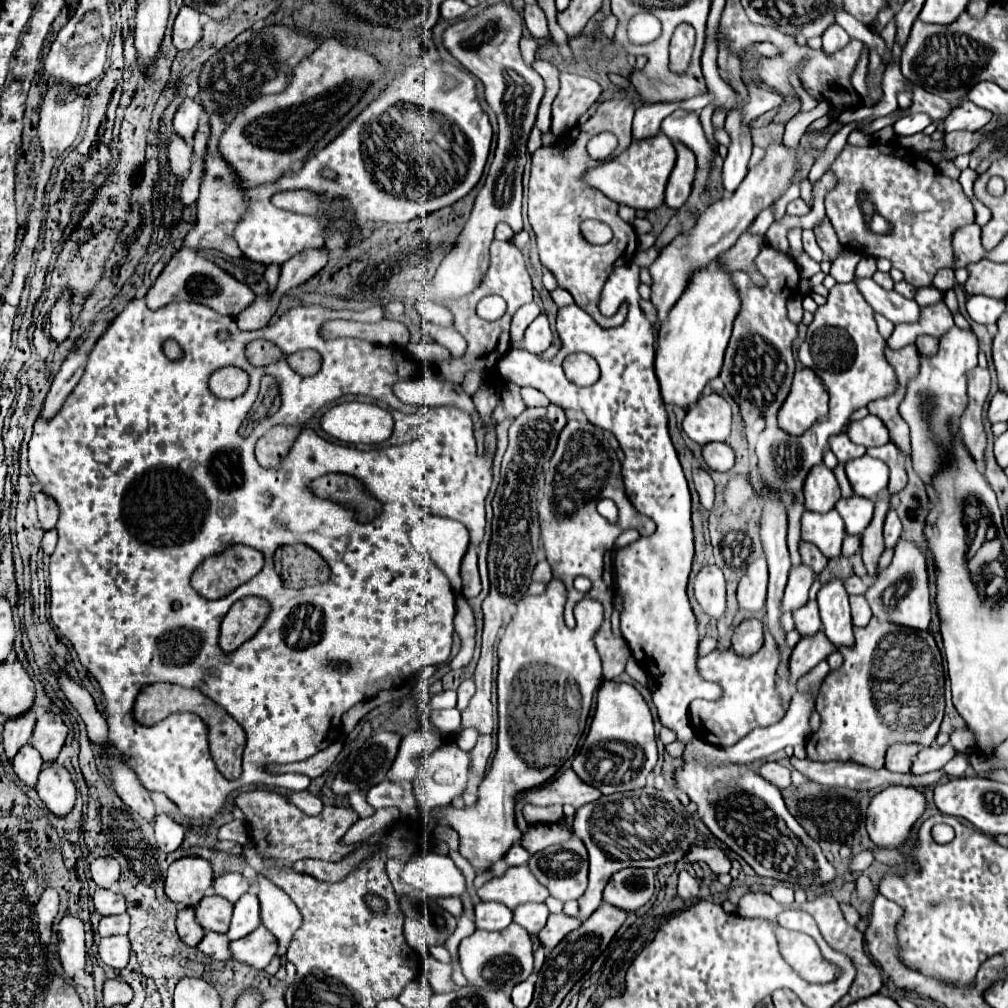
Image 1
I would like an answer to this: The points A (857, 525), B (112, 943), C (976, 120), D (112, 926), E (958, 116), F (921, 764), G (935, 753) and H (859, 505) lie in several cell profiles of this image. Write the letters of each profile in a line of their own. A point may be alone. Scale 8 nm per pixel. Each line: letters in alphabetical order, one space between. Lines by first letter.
A H
B
C E
D
F G

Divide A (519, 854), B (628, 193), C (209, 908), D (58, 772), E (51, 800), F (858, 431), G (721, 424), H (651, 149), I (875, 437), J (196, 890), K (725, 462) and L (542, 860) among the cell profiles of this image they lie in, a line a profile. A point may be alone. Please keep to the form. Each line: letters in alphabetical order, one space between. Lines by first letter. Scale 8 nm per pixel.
A
B H
C
D E
F I
G
J
K
L

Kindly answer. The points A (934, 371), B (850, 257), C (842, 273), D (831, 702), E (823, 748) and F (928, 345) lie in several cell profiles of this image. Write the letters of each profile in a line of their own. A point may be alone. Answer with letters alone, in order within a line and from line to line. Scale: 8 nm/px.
A
B C
D E
F

